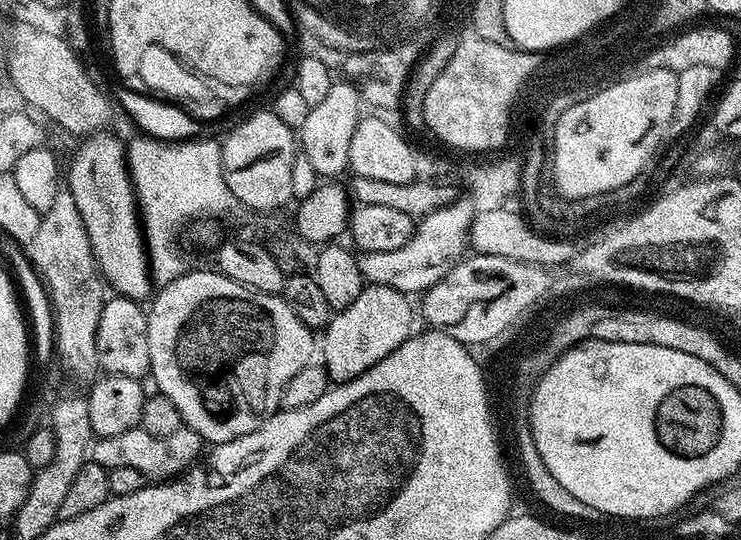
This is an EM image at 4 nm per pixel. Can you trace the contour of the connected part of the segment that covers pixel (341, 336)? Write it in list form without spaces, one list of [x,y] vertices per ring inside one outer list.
[[[368,284],[350,306],[333,315],[322,332],[323,357],[320,358],[333,383],[344,383],[362,375],[413,335],[414,312],[409,300],[405,293],[393,287]]]

